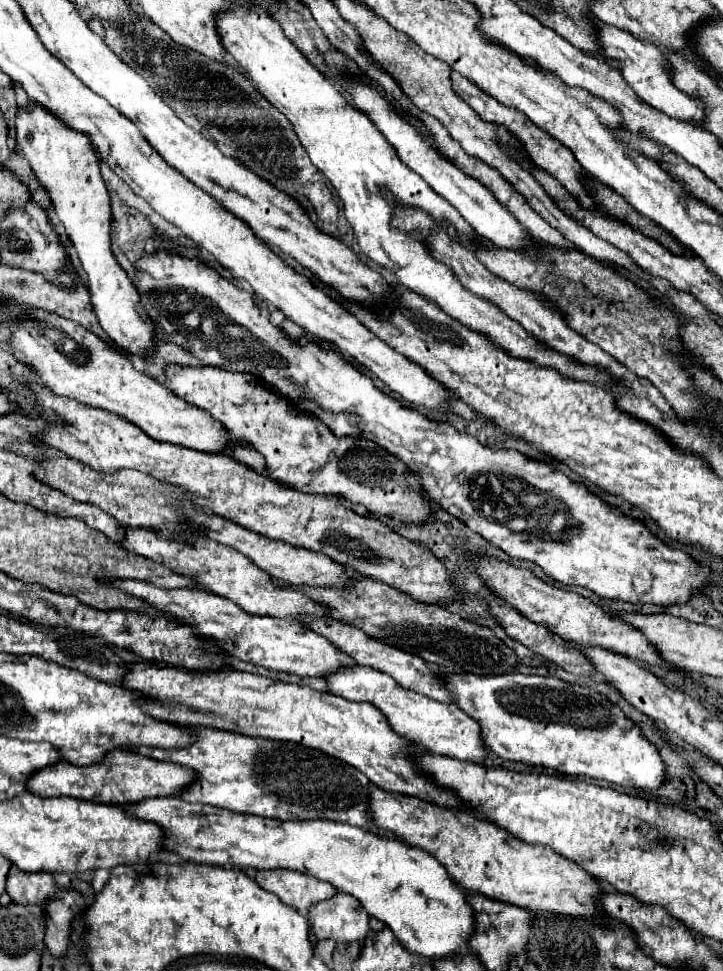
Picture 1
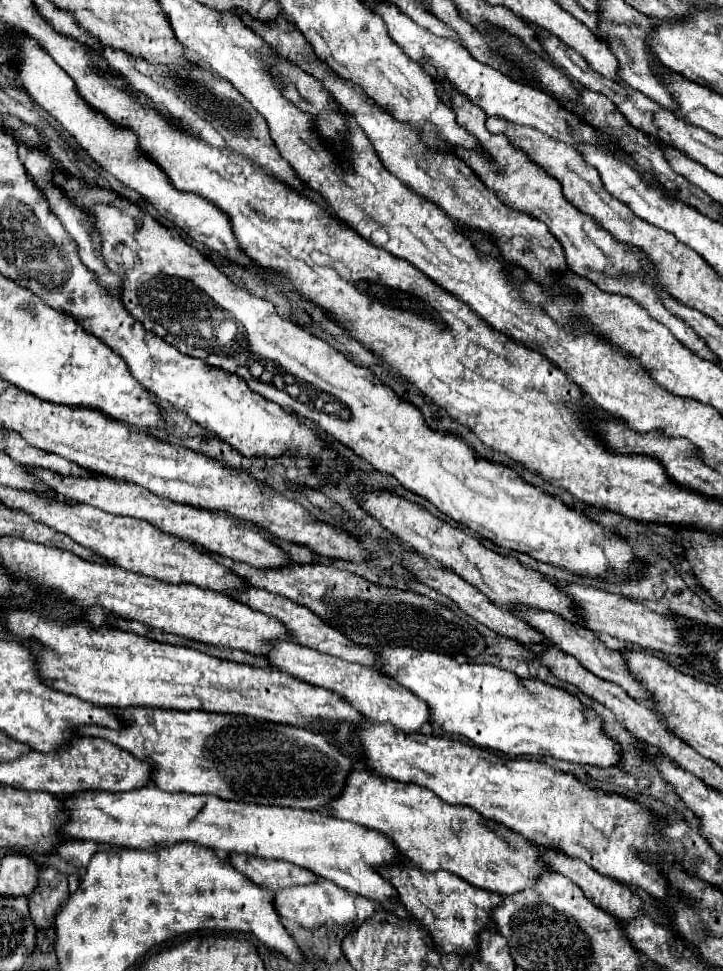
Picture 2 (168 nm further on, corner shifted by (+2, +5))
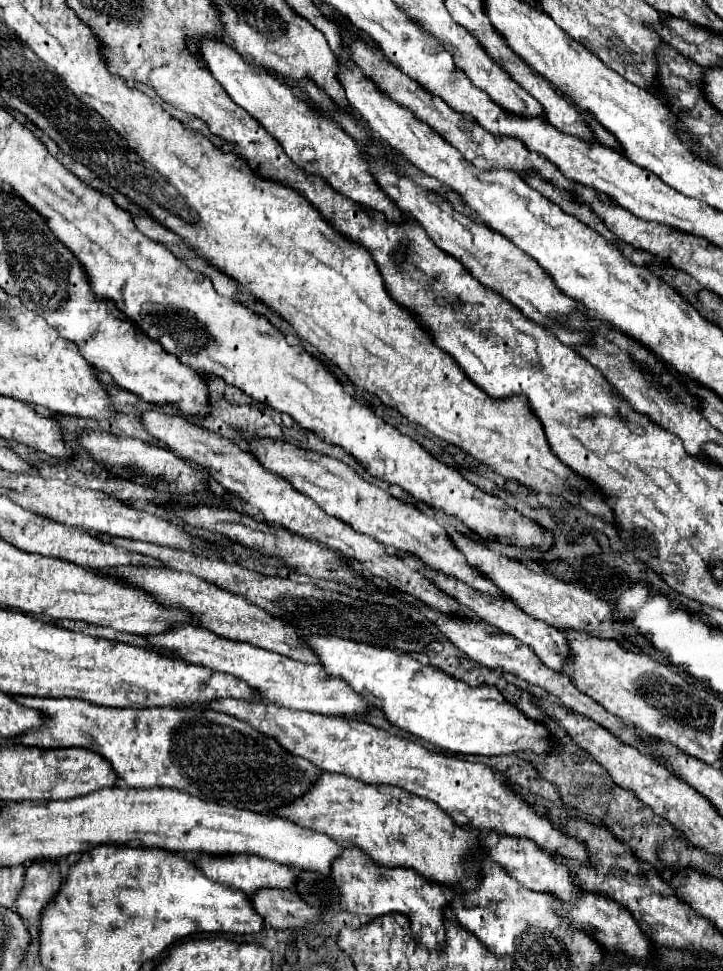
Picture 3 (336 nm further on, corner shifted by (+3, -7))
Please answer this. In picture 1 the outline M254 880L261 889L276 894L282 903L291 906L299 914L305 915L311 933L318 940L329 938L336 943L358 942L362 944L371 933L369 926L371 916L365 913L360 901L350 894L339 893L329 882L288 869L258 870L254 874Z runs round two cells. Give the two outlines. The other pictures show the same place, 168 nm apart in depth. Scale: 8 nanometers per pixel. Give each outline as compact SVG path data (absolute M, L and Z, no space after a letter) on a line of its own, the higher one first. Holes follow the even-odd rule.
M258 870L254 874L254 880L261 889L276 894L282 903L305 916L311 906L329 900L337 892L329 882L296 870Z
M338 891L329 900L311 906L306 917L311 933L318 940L329 938L336 943L362 944L371 933L371 916L365 913L360 901Z

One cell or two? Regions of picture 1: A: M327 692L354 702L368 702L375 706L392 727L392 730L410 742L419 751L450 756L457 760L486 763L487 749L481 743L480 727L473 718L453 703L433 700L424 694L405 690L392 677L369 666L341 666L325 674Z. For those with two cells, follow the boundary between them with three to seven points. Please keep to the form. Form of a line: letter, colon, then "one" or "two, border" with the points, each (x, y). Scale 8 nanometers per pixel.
A: one

